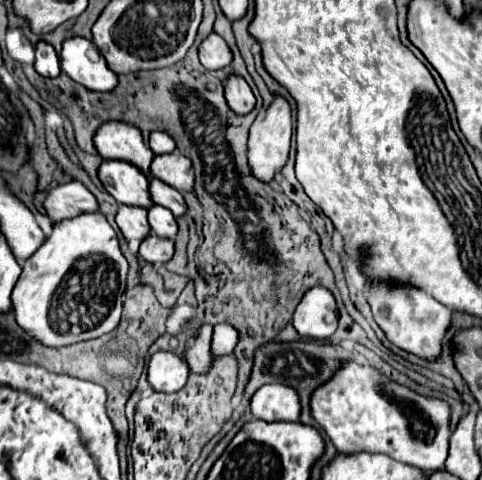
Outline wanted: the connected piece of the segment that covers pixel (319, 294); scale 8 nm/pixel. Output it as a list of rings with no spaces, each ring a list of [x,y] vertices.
[[[324,287],[308,289],[294,311],[292,323],[304,337],[328,339],[338,327],[338,309],[334,295]]]

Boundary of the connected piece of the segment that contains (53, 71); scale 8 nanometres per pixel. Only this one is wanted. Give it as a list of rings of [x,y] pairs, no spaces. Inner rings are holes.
[[[40,41],[36,45],[36,63],[34,63],[34,67],[42,77],[58,77],[60,75],[60,61],[58,61],[58,55],[56,55],[56,51],[50,43]]]

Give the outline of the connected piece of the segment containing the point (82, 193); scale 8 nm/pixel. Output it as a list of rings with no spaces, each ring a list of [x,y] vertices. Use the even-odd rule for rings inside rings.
[[[78,181],[50,189],[42,205],[54,227],[52,235],[46,237],[46,243],[24,263],[14,287],[12,307],[16,323],[34,341],[54,349],[114,331],[120,321],[120,295],[126,289],[128,277],[128,263],[118,247],[116,231],[104,215],[94,213],[98,211],[98,203]]]

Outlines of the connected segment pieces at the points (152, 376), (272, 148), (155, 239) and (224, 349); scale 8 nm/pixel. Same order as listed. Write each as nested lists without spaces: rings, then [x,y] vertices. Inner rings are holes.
[[[158,351],[148,361],[146,381],[158,393],[174,393],[186,385],[188,373],[190,367],[186,367],[186,361],[180,355]]]
[[[274,97],[274,103],[254,119],[250,133],[248,133],[248,165],[250,165],[250,173],[262,181],[262,183],[270,183],[278,171],[282,171],[282,167],[288,161],[288,151],[290,151],[290,135],[292,135],[292,111],[290,105],[286,103],[286,99],[282,97]]]
[[[150,233],[150,235],[146,235],[146,239],[142,239],[138,255],[142,259],[146,259],[148,263],[152,263],[152,261],[166,263],[174,255],[174,239],[162,239],[162,237]]]
[[[220,323],[214,325],[214,335],[212,335],[212,345],[210,351],[212,355],[224,355],[224,353],[232,353],[234,347],[238,343],[238,331],[228,325],[228,323]]]

